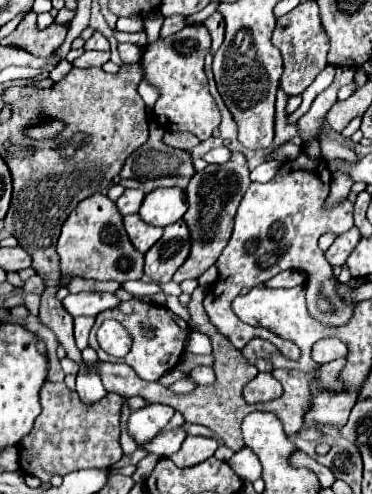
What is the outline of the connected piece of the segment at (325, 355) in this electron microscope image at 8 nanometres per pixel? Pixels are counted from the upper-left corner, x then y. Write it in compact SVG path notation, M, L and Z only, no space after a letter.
M320 339L314 347L312 347L312 359L320 365L324 363L330 363L334 359L340 359L340 357L346 357L348 349L342 341L338 339Z

